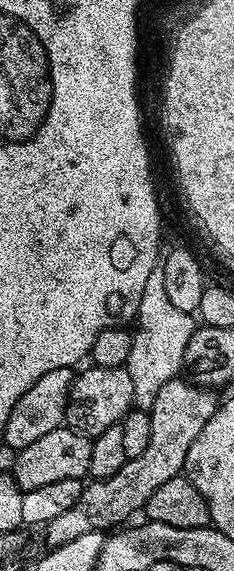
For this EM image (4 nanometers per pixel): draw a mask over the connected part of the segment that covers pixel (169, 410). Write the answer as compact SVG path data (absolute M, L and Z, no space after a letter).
M187 379L165 383L165 387L161 387L161 392L157 395L157 403L153 403L149 411L153 423L149 447L145 447L142 455L128 459L125 467L117 471L117 475L84 484L83 494L77 504L45 526L48 541L46 544L51 547L64 545L77 539L77 535L114 530L130 522L130 517L138 509L139 512L146 510L153 491L157 491L161 483L166 483L168 479L178 477L184 472L189 447L193 447L193 439L201 435L201 427L209 423L217 408L217 400L215 401L211 393L214 392L210 388L194 384Z

